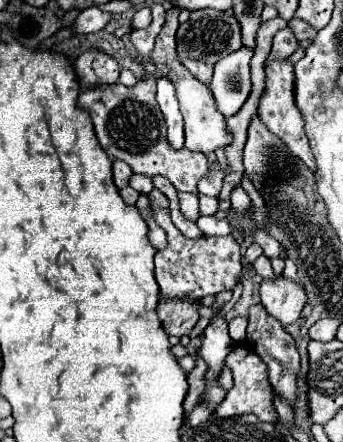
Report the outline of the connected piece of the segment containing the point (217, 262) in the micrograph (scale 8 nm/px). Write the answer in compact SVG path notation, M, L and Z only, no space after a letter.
M160 189L150 191L150 207L156 223L168 233L168 247L158 251L154 257L156 265L156 283L160 287L160 295L164 299L188 299L200 301L206 295L214 295L220 291L232 291L236 287L236 279L242 271L242 253L240 245L232 235L224 237L200 237L188 239L180 235L180 231L170 221L168 199Z

